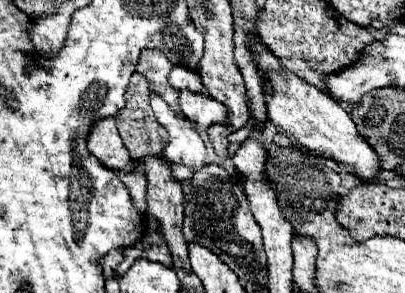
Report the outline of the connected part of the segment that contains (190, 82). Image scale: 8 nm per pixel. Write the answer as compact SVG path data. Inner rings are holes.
M175 66L169 74L169 84L175 88L175 90L189 90L189 92L203 92L203 84L201 84L201 78L183 68L183 66Z

